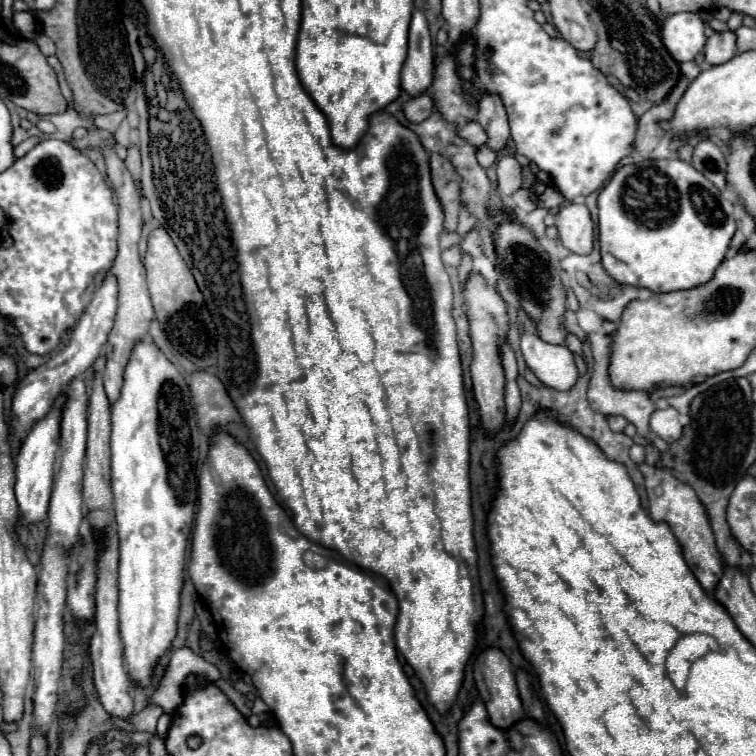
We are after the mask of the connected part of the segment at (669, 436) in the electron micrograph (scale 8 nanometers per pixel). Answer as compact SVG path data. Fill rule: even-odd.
M674 407L668 409L658 409L652 413L650 419L650 429L658 437L662 437L666 443L674 443L682 437L682 423L680 423L680 413Z

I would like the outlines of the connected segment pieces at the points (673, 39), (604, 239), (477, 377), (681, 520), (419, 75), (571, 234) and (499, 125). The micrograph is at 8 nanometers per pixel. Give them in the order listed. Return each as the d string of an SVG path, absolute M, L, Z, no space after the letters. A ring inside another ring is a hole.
M676 13L662 23L662 41L678 63L692 61L706 45L704 21L698 13Z
M648 159L640 165L624 165L620 167L612 179L608 181L608 185L600 191L598 195L598 209L600 209L600 215L598 215L598 233L600 233L600 253L602 253L602 265L604 269L618 281L618 283L624 283L624 285L634 285L634 287L646 287L654 293L668 293L668 291L680 291L680 289L692 289L692 287L698 287L698 285L704 285L712 279L716 267L722 263L726 251L728 251L728 245L730 245L730 239L736 231L736 219L734 219L734 207L732 203L724 197L722 191L718 191L712 181L708 181L700 171L696 171L690 163L682 161L682 159Z
M470 273L468 281L464 283L462 289L462 299L464 299L464 311L470 323L470 339L472 339L472 383L474 383L474 397L480 405L480 415L482 415L482 425L488 433L494 433L502 427L506 419L506 407L504 407L504 369L502 369L502 359L500 359L500 347L506 339L508 333L508 313L506 313L506 303L502 295L498 293L496 285L490 285L480 273Z
M642 463L640 471L644 473L644 479L646 479L646 493L648 493L648 501L650 501L650 509L648 509L650 517L654 521L664 521L664 523L670 525L672 533L676 535L676 539L682 545L684 559L690 565L692 573L696 575L700 585L708 593L712 593L712 589L716 587L716 583L720 581L720 577L724 573L724 561L722 561L722 555L716 549L714 533L712 533L710 521L708 521L706 509L700 503L696 491L690 485L684 485L680 479L676 479L672 469L660 469L656 465Z
M422 11L412 13L410 35L408 35L408 57L402 67L402 87L408 95L426 93L434 73L434 51L428 23Z
M570 203L556 215L560 241L566 249L578 255L588 255L594 247L594 221L582 203Z
M488 95L480 101L480 109L478 109L478 119L476 119L486 135L488 135L488 141L486 145L500 153L504 147L506 147L506 141L510 139L510 127L508 127L508 115L506 115L506 109L500 101L498 95Z

